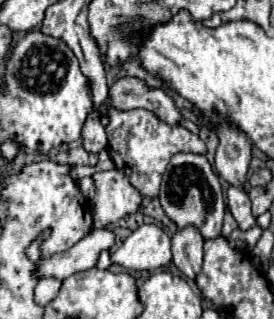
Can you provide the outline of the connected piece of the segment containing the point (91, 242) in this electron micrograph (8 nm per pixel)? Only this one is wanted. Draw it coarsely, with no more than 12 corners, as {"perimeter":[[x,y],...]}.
{"perimeter":[[92,230],[70,250],[38,260],[40,278],[66,280],[94,268],[116,234]]}

